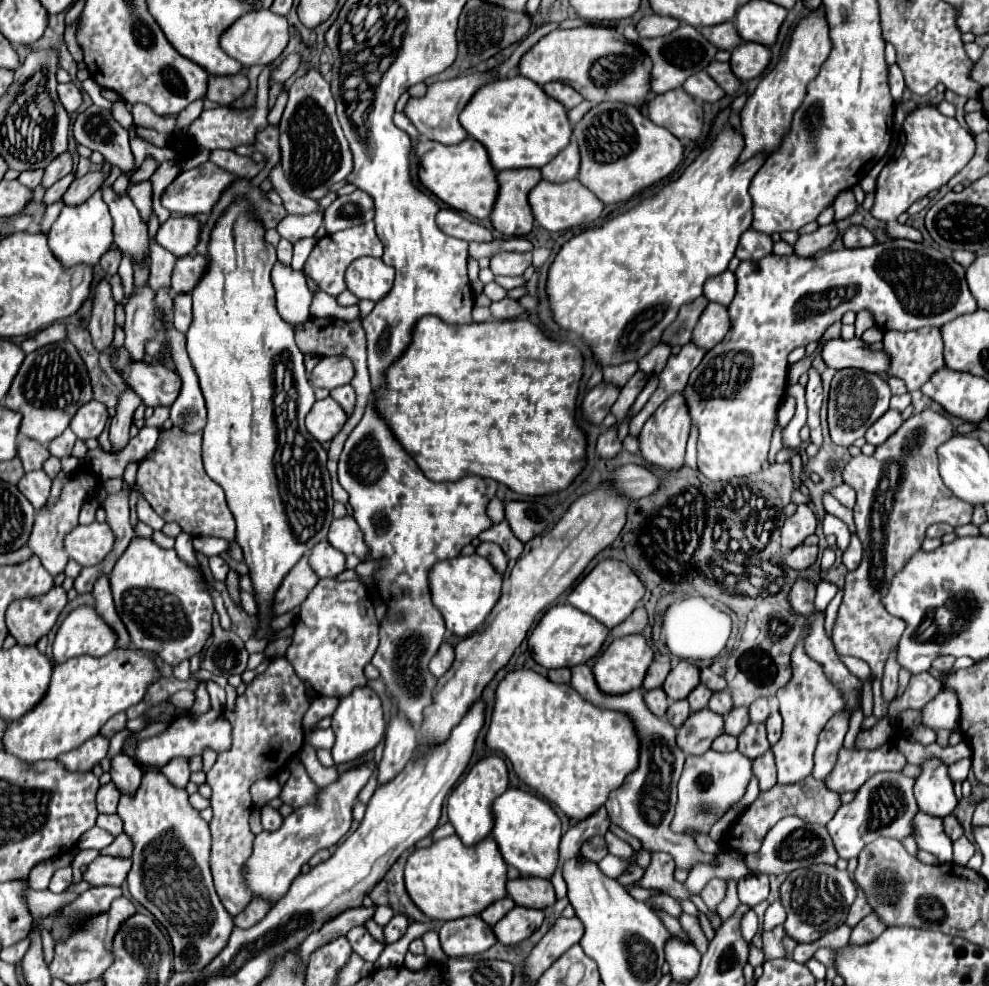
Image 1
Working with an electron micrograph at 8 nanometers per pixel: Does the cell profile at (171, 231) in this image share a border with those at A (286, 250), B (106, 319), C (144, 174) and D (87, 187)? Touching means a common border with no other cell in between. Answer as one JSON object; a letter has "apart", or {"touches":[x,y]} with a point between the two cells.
{"A":"apart","B":"apart","C":"apart","D":"apart"}

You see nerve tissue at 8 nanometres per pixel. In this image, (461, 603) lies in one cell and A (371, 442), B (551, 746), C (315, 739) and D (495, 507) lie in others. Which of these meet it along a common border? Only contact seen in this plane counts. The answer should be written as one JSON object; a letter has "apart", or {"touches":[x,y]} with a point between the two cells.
{"A":{"touches":[430,592]},"B":"apart","C":"apart","D":"apart"}

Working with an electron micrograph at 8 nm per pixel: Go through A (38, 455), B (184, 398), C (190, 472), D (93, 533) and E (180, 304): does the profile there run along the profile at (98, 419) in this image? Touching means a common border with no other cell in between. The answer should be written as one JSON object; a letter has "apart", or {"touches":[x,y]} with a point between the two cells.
{"A":"apart","B":"apart","C":"apart","D":"apart","E":"apart"}

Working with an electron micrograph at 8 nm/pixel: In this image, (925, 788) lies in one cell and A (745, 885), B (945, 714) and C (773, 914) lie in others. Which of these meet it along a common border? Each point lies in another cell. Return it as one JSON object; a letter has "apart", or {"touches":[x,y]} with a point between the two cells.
{"A":"apart","B":"apart","C":"apart"}

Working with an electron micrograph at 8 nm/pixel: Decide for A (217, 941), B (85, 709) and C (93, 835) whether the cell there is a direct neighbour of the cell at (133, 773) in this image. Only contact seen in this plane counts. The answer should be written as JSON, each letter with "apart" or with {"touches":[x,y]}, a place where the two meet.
{"A":{"touches":[138,785]},"B":"apart","C":"apart"}

